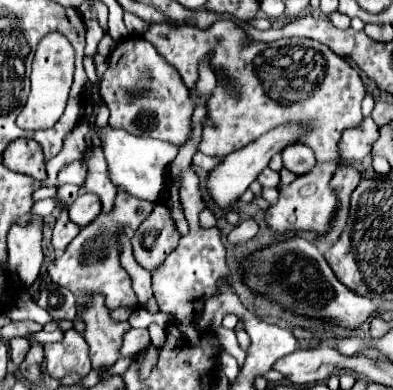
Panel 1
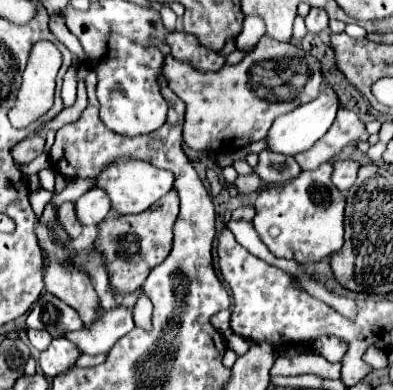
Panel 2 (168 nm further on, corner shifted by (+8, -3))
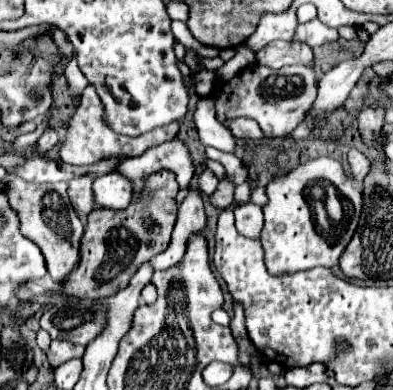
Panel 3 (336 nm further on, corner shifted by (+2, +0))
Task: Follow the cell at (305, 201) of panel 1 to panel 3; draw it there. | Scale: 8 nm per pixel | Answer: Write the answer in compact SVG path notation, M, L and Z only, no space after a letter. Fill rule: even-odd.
M318 157L288 173L274 177L266 185L268 203L264 211L264 229L262 229L262 247L266 253L266 267L270 273L294 273L312 267L334 267L348 241L352 239L354 229L358 227L358 217L362 211L362 191L356 189L352 179L342 171L342 165L330 157ZM322 201L324 207L332 209L336 201L336 211L328 211L328 219L320 221L314 213L316 203Z

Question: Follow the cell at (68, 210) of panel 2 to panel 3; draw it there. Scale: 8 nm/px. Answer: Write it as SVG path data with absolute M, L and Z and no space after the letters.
M76 177L70 181L70 201L74 205L74 211L78 217L82 217L82 223L86 225L86 217L94 209L94 197L92 197L92 177Z

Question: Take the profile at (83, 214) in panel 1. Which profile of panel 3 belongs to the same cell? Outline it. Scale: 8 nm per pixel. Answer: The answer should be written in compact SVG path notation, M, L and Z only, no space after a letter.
M108 173L94 179L94 201L102 209L126 209L130 205L130 181L118 173Z

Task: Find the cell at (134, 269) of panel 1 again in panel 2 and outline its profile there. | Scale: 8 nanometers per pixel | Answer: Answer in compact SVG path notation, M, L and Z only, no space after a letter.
M142 294L134 306L134 322L136 326L142 326L150 330L150 316L152 316L152 302L146 294Z

